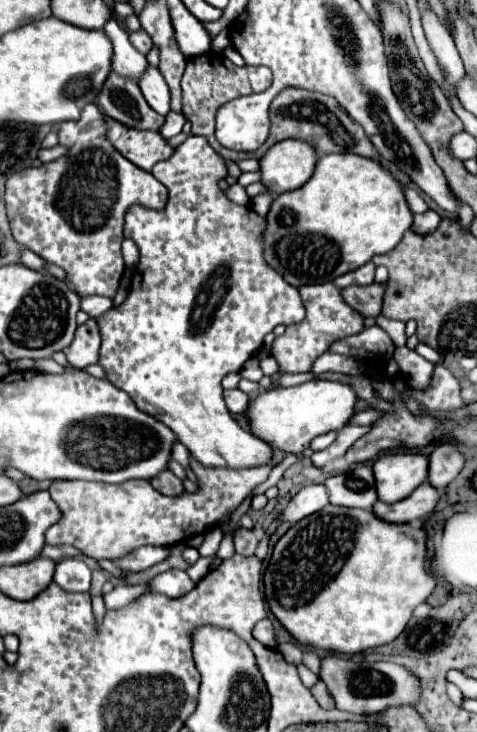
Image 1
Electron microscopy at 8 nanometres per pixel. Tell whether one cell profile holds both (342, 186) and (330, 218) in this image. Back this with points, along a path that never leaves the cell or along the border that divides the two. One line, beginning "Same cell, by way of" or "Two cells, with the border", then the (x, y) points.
Same cell, by way of (335, 201)

